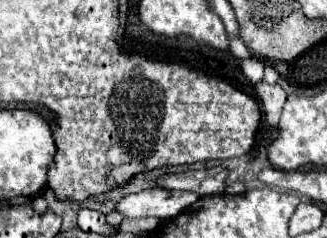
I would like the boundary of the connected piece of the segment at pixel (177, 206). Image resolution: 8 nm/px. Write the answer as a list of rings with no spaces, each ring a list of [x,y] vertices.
[[[150,188],[138,194],[126,196],[116,210],[120,210],[126,218],[140,218],[140,216],[156,216],[160,220],[170,220],[178,216],[182,210],[190,208],[200,196],[196,192],[184,190],[164,190],[164,188]]]

